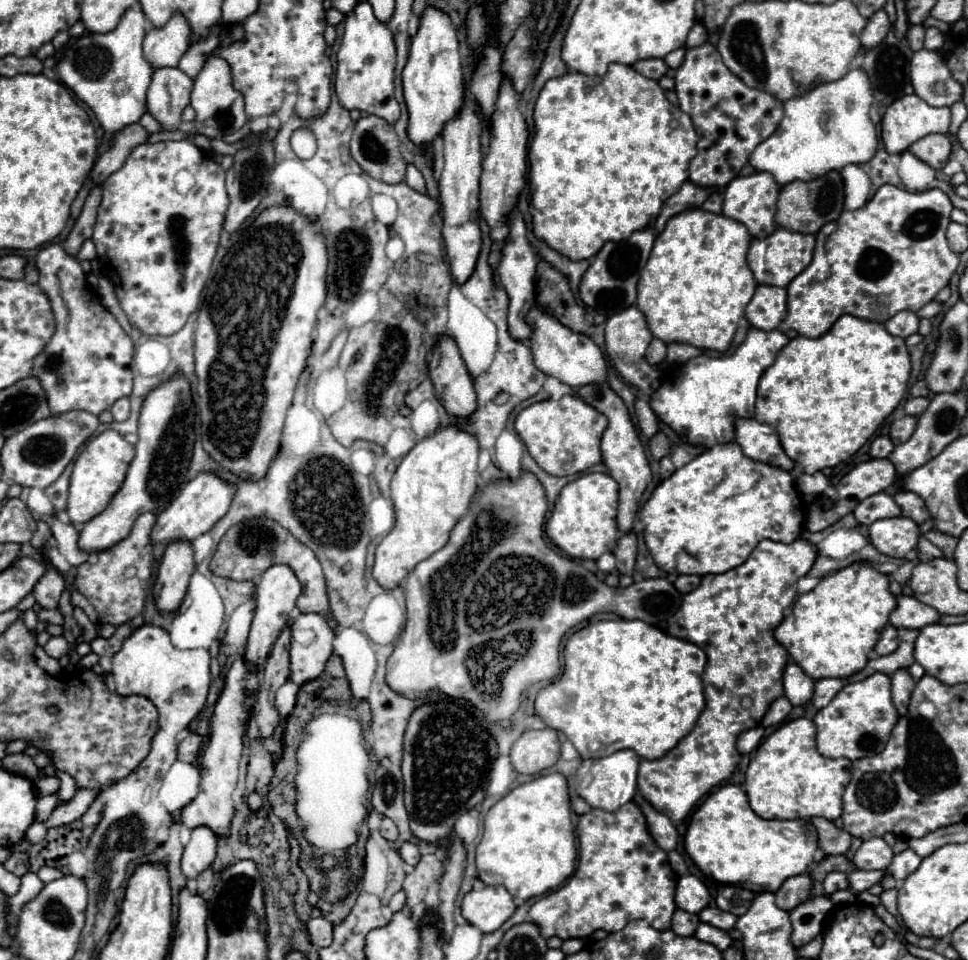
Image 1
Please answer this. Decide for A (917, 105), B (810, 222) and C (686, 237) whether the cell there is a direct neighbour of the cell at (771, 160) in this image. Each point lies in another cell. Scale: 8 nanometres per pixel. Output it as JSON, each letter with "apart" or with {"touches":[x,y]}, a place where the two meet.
{"A":{"touches":[878,134]},"B":{"touches":[810,179]},"C":"apart"}

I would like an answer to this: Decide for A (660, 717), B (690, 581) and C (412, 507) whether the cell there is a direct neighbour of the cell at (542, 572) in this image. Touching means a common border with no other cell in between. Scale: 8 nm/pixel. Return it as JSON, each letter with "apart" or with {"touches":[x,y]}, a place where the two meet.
{"A":{"touches":[561,656]},"B":{"touches":[676,587]},"C":{"touches":[447,538]}}

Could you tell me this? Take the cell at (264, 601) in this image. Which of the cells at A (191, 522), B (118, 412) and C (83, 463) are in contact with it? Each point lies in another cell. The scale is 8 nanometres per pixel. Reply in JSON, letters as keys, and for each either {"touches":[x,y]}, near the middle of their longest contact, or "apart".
{"A":"apart","B":"apart","C":"apart"}

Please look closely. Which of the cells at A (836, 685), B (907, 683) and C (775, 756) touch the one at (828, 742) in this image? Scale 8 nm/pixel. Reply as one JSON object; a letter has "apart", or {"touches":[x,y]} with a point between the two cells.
{"A":{"touches":[833,698]},"B":{"touches":[892,699]},"C":{"touches":[822,754]}}

